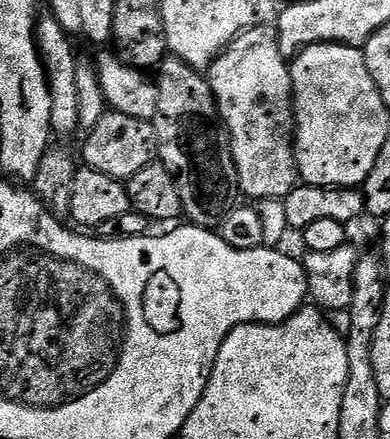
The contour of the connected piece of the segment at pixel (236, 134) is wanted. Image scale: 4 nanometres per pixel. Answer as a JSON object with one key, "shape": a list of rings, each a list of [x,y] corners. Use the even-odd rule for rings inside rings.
{"shape":[[[275,25],[255,26],[238,35],[217,56],[206,74],[212,94],[220,108],[220,117],[232,140],[232,155],[240,181],[240,193],[245,199],[283,199],[298,185],[296,173],[296,112],[292,96],[292,71],[289,59],[282,56],[280,33]]]}

